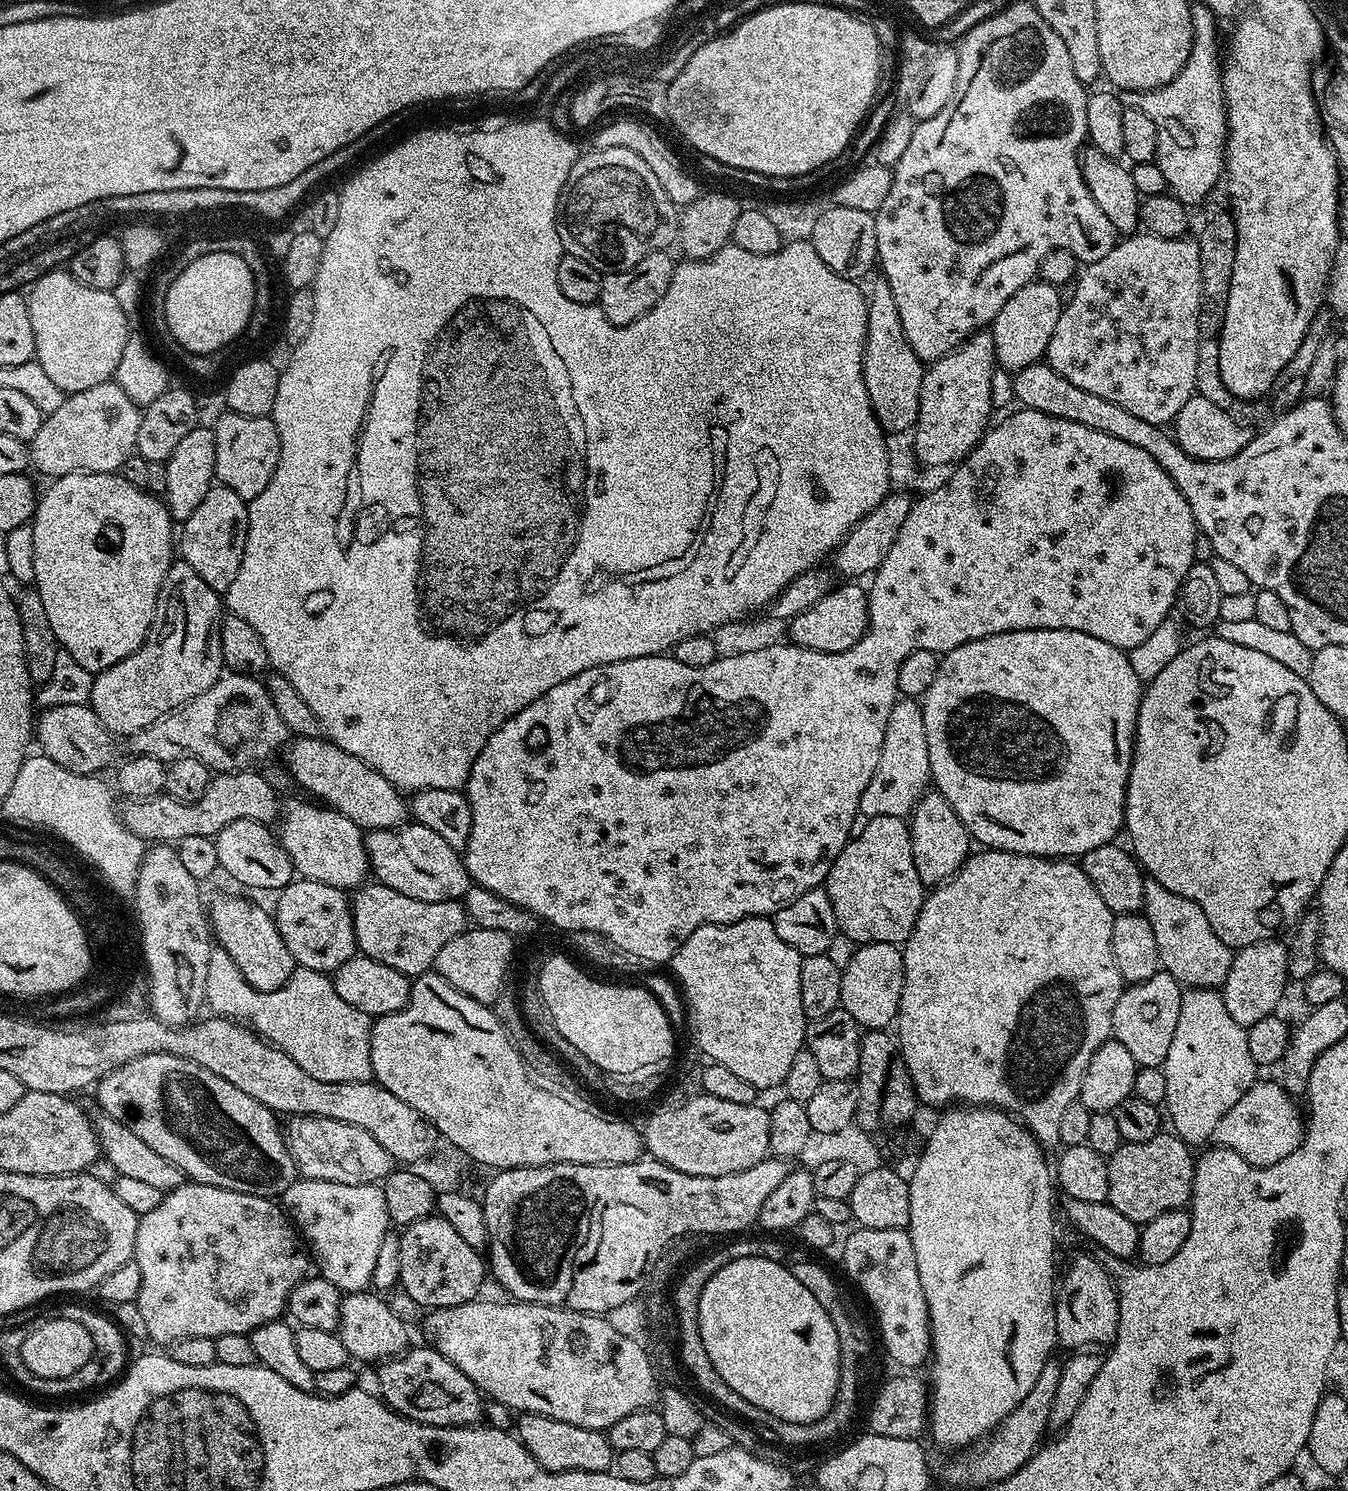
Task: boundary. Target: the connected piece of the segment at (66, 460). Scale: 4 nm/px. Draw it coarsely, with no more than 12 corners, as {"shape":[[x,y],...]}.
{"shape":[[115,382],[65,395],[30,442],[48,478],[119,473],[141,405]]}

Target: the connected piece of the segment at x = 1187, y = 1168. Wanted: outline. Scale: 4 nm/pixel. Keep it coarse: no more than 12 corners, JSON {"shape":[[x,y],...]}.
{"shape":[[1175,1134],[1107,1157],[1107,1202],[1148,1223],[1191,1199],[1194,1152]]}

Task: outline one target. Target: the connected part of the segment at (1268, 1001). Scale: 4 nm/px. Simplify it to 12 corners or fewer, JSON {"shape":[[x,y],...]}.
{"shape":[[1288,946],[1232,957],[1222,995],[1238,1026],[1273,1015],[1289,987]]}

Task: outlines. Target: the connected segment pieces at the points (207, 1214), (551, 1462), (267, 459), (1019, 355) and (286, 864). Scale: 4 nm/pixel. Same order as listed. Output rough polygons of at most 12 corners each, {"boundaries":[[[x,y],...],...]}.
{"boundaries":[[[195,1182],[140,1217],[149,1338],[248,1336],[310,1272],[275,1199]],[[523,1413],[515,1435],[547,1472],[606,1472],[598,1428]],[[225,411],[216,480],[245,502],[274,478],[276,423]],[[1042,279],[994,318],[996,363],[1008,374],[1045,359],[1065,301]],[[230,822],[214,839],[219,871],[244,888],[294,878],[277,833]]]}

